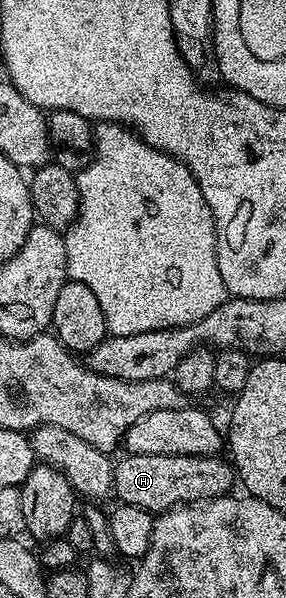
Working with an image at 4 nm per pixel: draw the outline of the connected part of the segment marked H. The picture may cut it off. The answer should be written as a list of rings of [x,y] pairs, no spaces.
[[[126,454],[122,456],[122,459],[115,461],[113,470],[113,495],[118,496],[118,500],[127,506],[144,508],[146,511],[159,514],[165,510],[170,510],[173,506],[180,506],[183,504],[197,504],[199,502],[205,502],[211,498],[220,498],[231,493],[230,490],[233,486],[236,486],[236,471],[229,461],[222,456],[211,456],[209,454]]]

